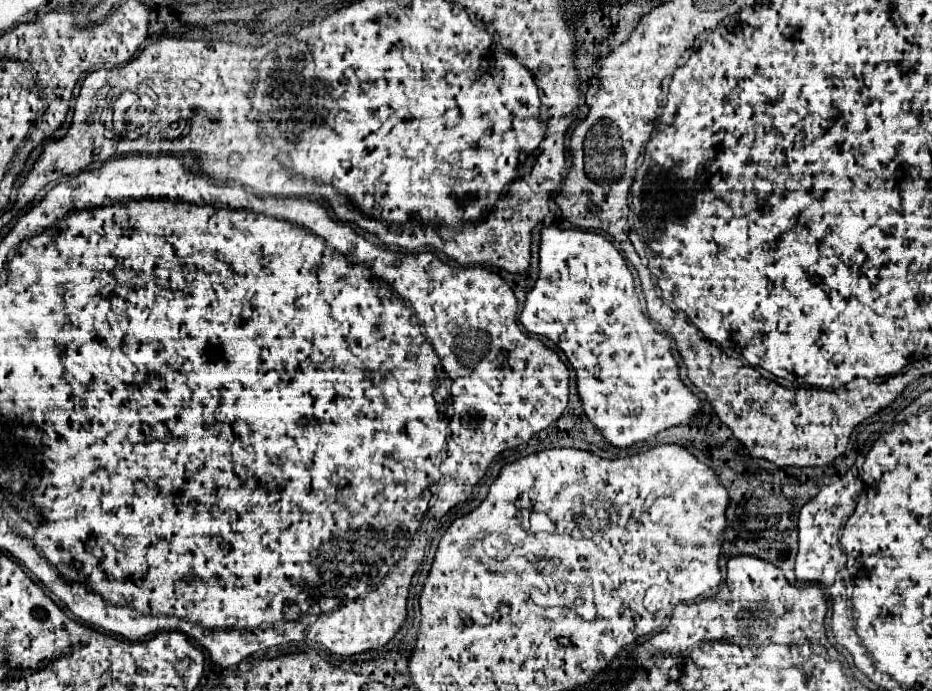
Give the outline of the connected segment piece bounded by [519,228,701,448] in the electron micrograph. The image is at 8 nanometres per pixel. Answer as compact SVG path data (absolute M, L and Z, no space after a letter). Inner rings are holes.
M545 228L541 232L541 244L539 244L539 280L537 284L533 286L533 290L527 294L527 302L525 302L525 308L519 316L521 324L525 326L525 330L529 334L537 334L537 336L547 336L551 338L563 352L565 356L569 358L569 364L575 368L575 378L577 378L577 384L579 384L579 396L581 396L581 402L583 402L583 410L585 414L589 416L589 420L601 430L601 434L605 436L607 442L611 442L613 446L617 448L627 448L631 446L633 442L641 442L641 440L647 440L649 436L669 428L669 426L677 426L677 424L689 424L689 420L701 410L701 400L697 398L695 392L691 392L679 378L679 368L677 368L677 362L671 354L671 340L657 332L653 328L653 324L645 318L643 310L641 310L641 304L639 304L639 298L635 294L635 284L633 284L633 276L625 264L625 258L619 254L619 250L607 240L603 238L601 234L595 234L595 232L581 232L581 230L559 230L559 228Z

